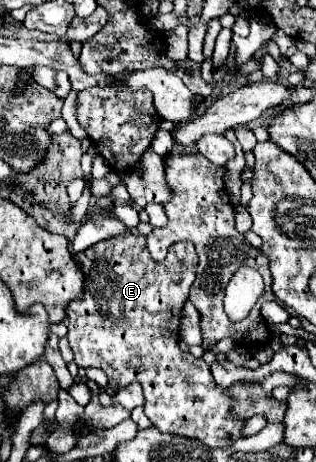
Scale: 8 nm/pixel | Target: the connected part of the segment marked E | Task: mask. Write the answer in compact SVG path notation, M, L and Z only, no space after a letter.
M125 234L123 238L107 238L83 250L77 260L83 264L85 274L85 294L81 302L71 302L67 306L69 318L69 346L75 354L77 366L101 368L113 390L125 388L139 382L145 392L145 414L155 428L169 434L179 434L195 438L205 446L229 446L245 428L245 418L233 414L235 400L227 388L215 384L209 366L189 352L179 348L179 328L181 328L181 308L187 300L189 288L195 280L197 254L191 242L175 242L163 262L155 262L145 246L145 236Z

